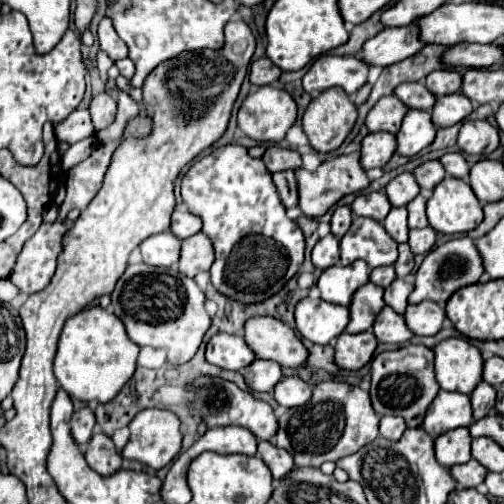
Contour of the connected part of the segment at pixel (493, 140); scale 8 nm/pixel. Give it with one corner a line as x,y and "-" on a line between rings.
466,120
458,132
458,148
466,154
488,154
498,146
498,128
484,120

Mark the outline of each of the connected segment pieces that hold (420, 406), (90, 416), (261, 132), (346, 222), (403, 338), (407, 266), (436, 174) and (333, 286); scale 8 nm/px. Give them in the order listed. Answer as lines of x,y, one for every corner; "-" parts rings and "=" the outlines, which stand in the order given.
408,344
392,352
382,352
372,360
372,388
370,398
378,416
394,414
402,416
410,428
422,426
422,416
430,406
430,400
438,394
438,382
434,380
434,352
420,344
=
84,406
80,410
76,410
72,414
72,420
70,420
70,426
72,426
72,436
74,440
80,444
80,446
86,446
88,440
92,438
92,430
94,430
94,412
92,408
=
260,86
238,110
238,128
258,142
280,142
296,120
296,104
286,90
=
338,206
338,208
334,210
334,214
332,214
332,222
330,222
330,226
332,226
332,234
334,234
336,238
344,236
344,234
346,234
346,228
350,228
350,220
352,220
352,212
350,212
350,208
348,208
348,206
=
384,306
382,312
376,316
376,320
372,324
372,332
384,344
404,344
414,336
406,328
404,318
400,314
392,312
390,306
=
400,244
398,246
398,260
394,262
394,268
396,268
396,276
398,278
406,278
412,272
412,268
414,268
414,254
410,252
408,244
=
438,160
420,164
412,174
414,174
414,178
422,190
432,190
446,176
446,172
=
356,260
352,266
330,266
326,268
318,282
316,288
320,290
320,298
332,304
348,306
352,300
352,294
368,282
370,268
366,262

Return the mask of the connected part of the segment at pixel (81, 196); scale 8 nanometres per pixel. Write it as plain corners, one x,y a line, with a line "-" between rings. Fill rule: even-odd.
104,144
102,148
96,148
88,160
80,162
68,172
68,180
66,180
68,194
60,206
62,216
66,216
74,208
84,210
92,202
92,198
98,194
102,186
102,178
108,170
116,146
118,144

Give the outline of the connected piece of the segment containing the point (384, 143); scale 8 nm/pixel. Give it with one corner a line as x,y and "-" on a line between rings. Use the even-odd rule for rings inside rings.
376,132
376,134
368,134
362,140
362,148
360,148
360,166
364,170
370,168
382,168
390,156
394,154
394,134
388,132

